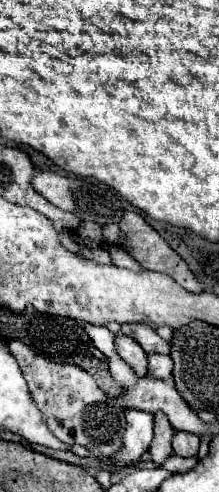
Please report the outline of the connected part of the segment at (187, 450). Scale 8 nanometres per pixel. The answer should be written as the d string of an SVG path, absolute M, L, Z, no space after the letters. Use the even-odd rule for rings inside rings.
M184 431L174 433L172 449L178 457L194 457L198 453L198 445L200 445L200 439L196 435L188 435Z

